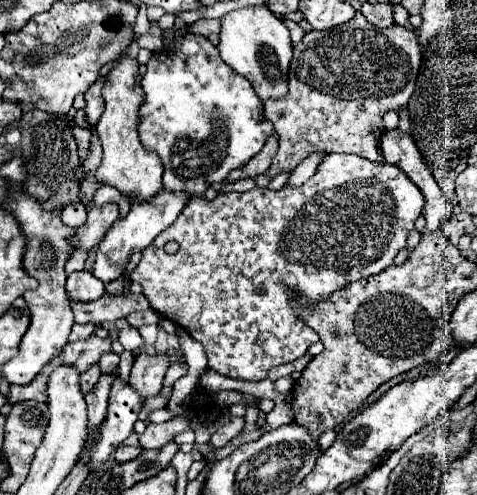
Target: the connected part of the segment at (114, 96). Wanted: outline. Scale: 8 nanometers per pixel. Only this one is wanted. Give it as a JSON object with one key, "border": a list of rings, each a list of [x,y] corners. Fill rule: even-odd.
{"border":[[[122,58],[116,68],[110,70],[108,82],[104,86],[104,114],[96,124],[96,132],[102,142],[102,162],[96,170],[96,180],[118,188],[124,196],[136,202],[148,202],[162,190],[162,164],[160,158],[140,144],[140,108],[144,100],[144,90],[140,86],[138,62],[132,58]]]}

